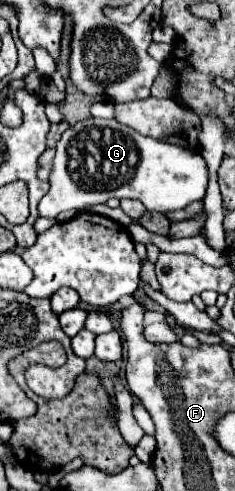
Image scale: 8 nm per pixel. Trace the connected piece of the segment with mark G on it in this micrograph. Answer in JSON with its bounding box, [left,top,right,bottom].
[40,117,208,217]

